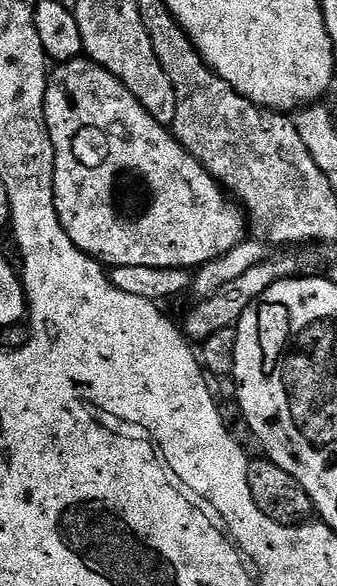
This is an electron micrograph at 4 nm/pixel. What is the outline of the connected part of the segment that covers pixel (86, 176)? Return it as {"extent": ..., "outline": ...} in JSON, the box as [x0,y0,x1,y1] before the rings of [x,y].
{"extent":[43,56,247,271],"outline":[[[78,56],[70,62],[63,62],[52,67],[53,75],[45,86],[45,118],[43,125],[51,147],[51,201],[65,235],[73,242],[76,250],[89,255],[98,263],[106,262],[106,267],[126,266],[127,268],[175,268],[192,271],[205,266],[221,254],[231,252],[235,244],[243,241],[247,234],[247,219],[240,209],[227,197],[206,171],[183,149],[168,129],[165,130],[148,114],[146,107],[134,98],[116,78],[94,62]]]}

